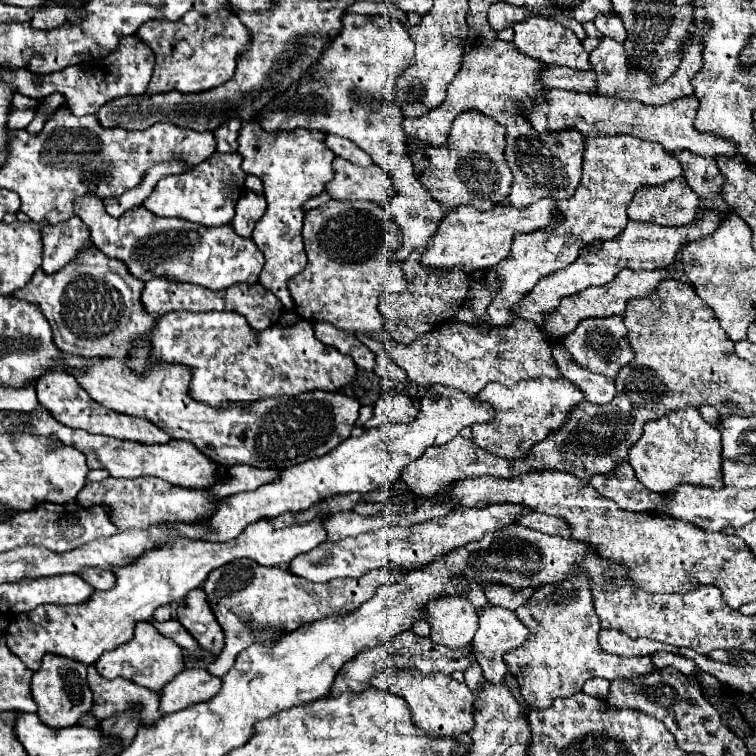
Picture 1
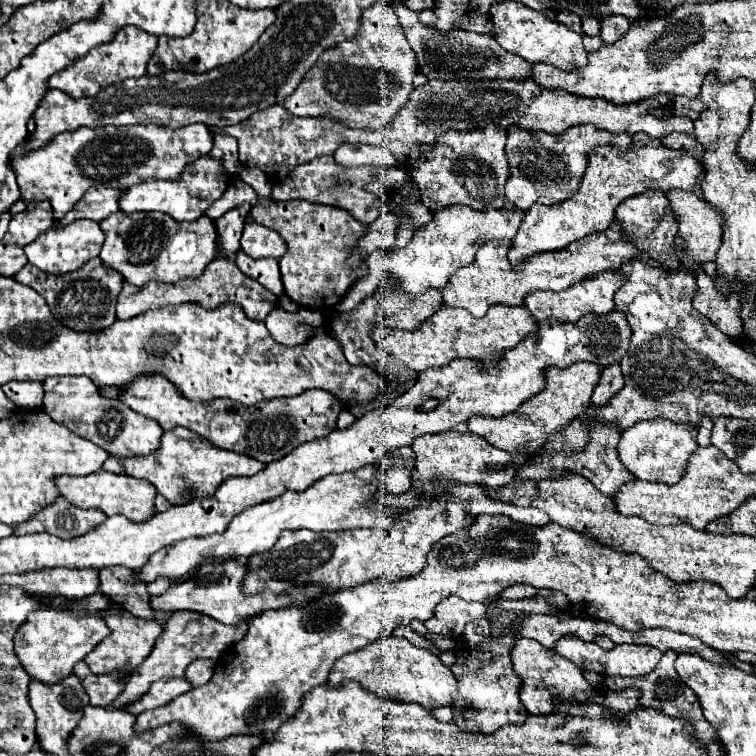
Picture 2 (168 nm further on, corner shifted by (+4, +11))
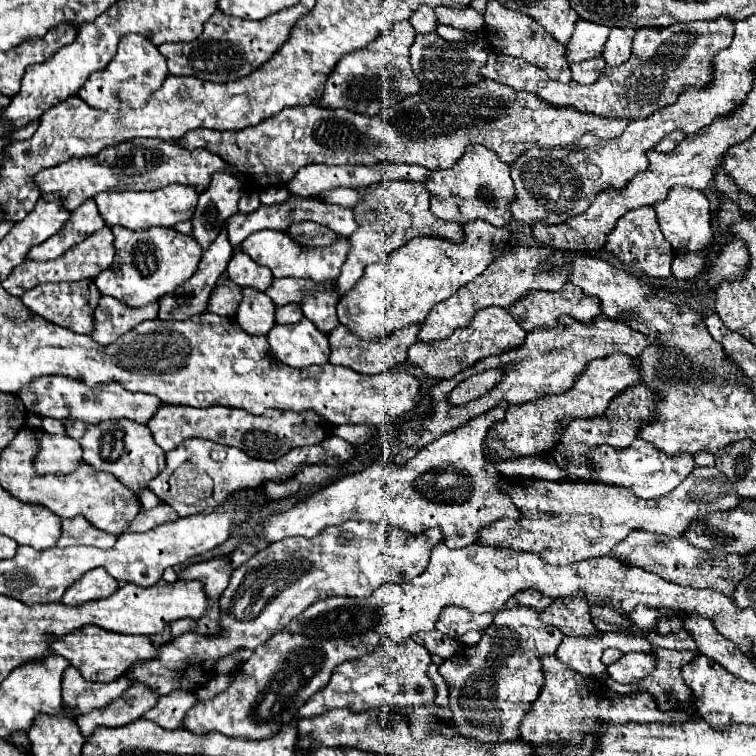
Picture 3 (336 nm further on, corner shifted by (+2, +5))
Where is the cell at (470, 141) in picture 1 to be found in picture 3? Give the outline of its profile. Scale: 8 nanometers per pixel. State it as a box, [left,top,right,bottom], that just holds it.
[424,145,516,227]

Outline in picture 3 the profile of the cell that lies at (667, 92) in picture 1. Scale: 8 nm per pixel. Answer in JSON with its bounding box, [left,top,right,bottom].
[482,15,734,119]

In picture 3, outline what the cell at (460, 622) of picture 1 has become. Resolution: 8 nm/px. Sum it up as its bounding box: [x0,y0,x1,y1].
[436,605,492,639]

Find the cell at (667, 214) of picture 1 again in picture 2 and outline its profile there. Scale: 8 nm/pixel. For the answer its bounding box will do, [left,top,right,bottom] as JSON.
[614,191,678,269]

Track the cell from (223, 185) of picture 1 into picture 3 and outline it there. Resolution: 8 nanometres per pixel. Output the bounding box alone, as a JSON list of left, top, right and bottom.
[94,185,198,229]

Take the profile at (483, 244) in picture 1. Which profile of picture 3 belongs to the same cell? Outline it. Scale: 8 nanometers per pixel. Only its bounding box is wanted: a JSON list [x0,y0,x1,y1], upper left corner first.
[338,221,510,339]

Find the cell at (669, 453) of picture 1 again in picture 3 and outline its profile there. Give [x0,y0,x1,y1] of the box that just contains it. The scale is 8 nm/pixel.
[592,437,696,499]

